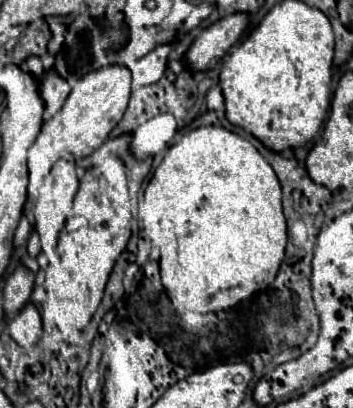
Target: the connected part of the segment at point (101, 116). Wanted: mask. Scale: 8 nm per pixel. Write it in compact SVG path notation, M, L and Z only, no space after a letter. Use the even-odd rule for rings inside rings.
M107 65L81 77L73 85L63 107L45 121L35 143L29 147L27 157L29 175L37 177L37 173L47 171L47 167L57 159L85 157L93 149L97 149L107 139L111 129L123 119L123 113L129 103L129 93L131 93L131 71L127 67Z

